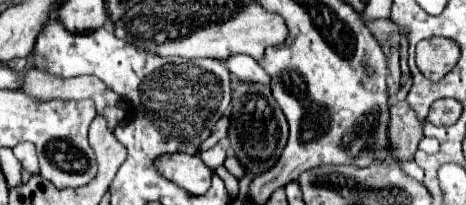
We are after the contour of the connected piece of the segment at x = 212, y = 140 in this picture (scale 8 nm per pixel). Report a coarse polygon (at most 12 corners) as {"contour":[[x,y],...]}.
{"contour":[[222,115],[202,149],[214,147],[228,135],[230,115]]}

